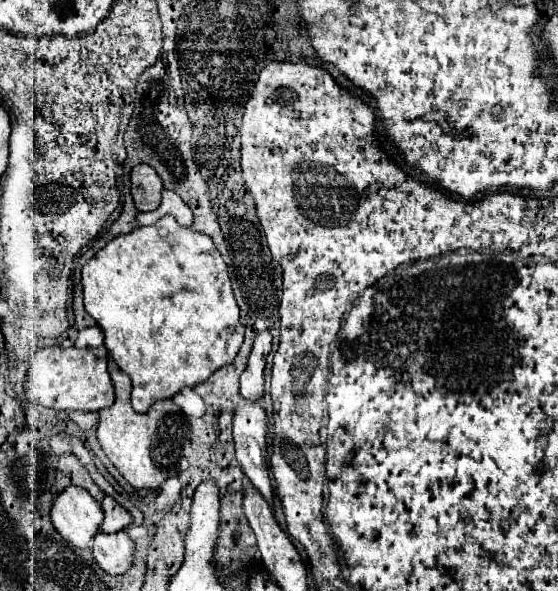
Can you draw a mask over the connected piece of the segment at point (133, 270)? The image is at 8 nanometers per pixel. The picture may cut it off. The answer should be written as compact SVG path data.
M172 215L162 217L160 221L156 221L150 227L136 227L128 235L114 237L104 249L100 249L84 265L84 269L82 269L82 287L84 287L84 307L96 319L96 323L100 325L100 329L104 333L104 345L106 345L110 357L114 359L118 369L124 371L132 381L132 407L138 413L148 411L158 399L174 397L184 387L196 387L198 383L204 383L214 371L218 371L220 367L232 363L234 357L238 355L242 343L244 343L244 327L240 323L238 303L232 295L232 287L230 287L230 279L228 279L228 271L226 271L226 263L224 263L222 255L218 253L218 249L214 247L212 239L208 235L202 235L202 233L190 229L190 227L180 227Z

